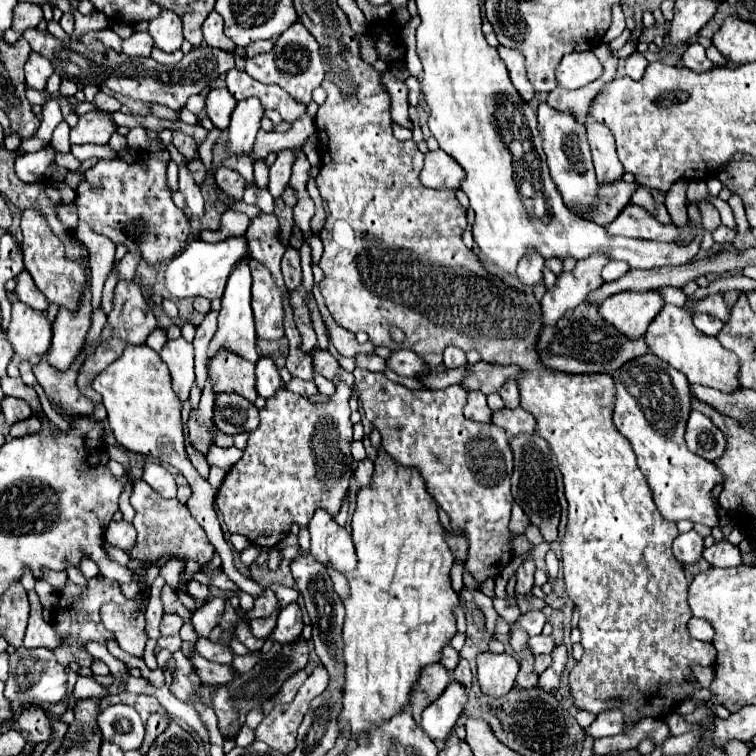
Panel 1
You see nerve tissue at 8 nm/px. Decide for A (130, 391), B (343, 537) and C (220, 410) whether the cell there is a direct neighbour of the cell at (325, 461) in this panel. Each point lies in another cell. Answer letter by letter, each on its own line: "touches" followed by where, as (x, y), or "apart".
A: touches (214, 499)
B: touches (315, 511)
C: touches (258, 422)

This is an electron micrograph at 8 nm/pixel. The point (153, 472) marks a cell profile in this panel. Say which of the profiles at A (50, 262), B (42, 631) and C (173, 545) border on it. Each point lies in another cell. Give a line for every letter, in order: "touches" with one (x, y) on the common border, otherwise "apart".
A: apart
B: apart
C: touches (157, 492)

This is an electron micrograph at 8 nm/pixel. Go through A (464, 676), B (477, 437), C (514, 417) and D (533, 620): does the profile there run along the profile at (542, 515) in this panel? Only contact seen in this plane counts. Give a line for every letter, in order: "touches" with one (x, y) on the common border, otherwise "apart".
A: apart
B: touches (510, 486)
C: touches (522, 433)
D: apart

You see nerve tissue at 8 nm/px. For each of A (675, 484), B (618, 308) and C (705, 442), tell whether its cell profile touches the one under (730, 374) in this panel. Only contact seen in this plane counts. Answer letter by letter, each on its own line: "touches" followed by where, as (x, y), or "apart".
A: touches (671, 366)
B: touches (652, 318)
C: apart

